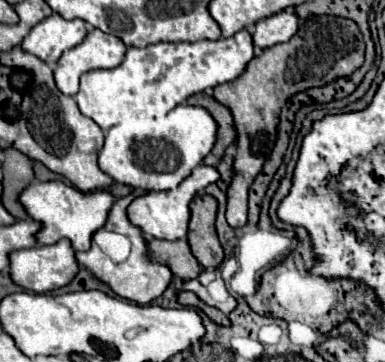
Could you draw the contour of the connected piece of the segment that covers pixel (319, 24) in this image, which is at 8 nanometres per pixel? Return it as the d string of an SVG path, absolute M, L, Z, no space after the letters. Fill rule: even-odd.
M314 16L300 22L298 32L284 44L266 48L254 56L246 70L232 82L218 84L214 98L230 108L236 128L236 156L232 164L232 182L226 190L226 220L230 226L244 226L248 214L248 186L260 172L276 138L276 122L282 104L296 92L322 86L338 76L348 76L364 62L364 40L358 26L348 18Z

